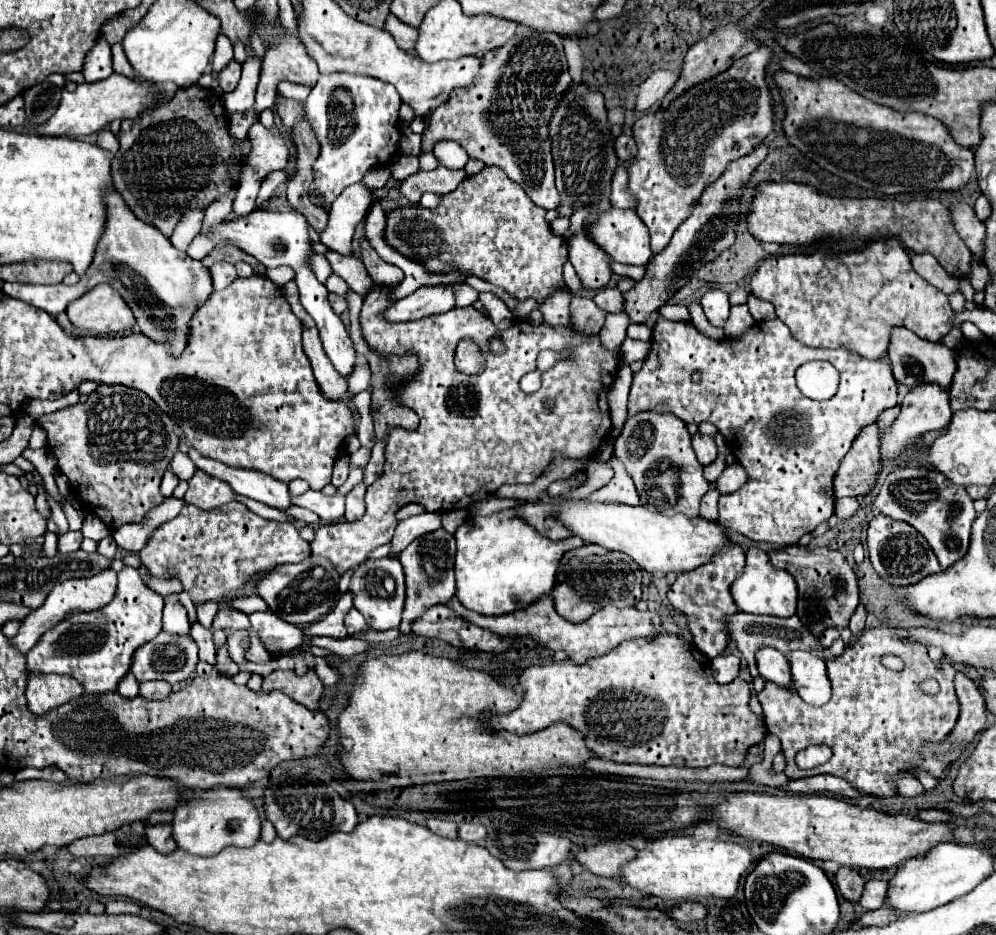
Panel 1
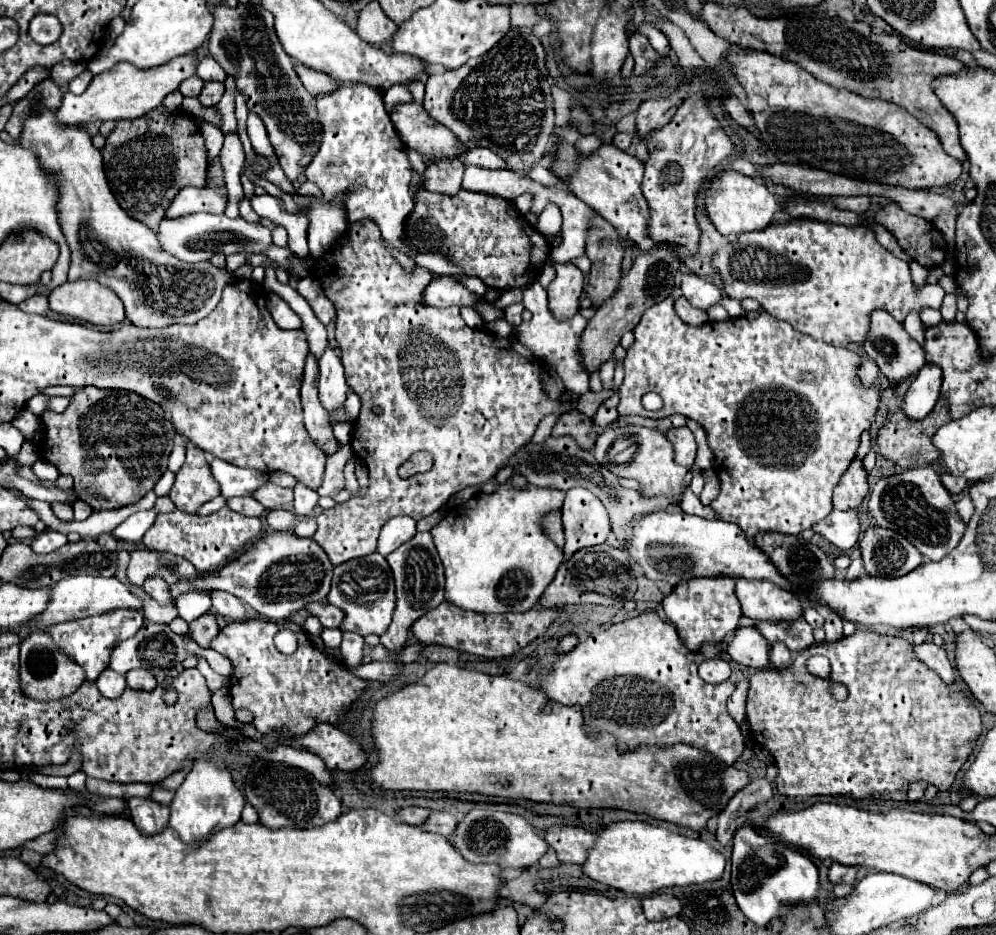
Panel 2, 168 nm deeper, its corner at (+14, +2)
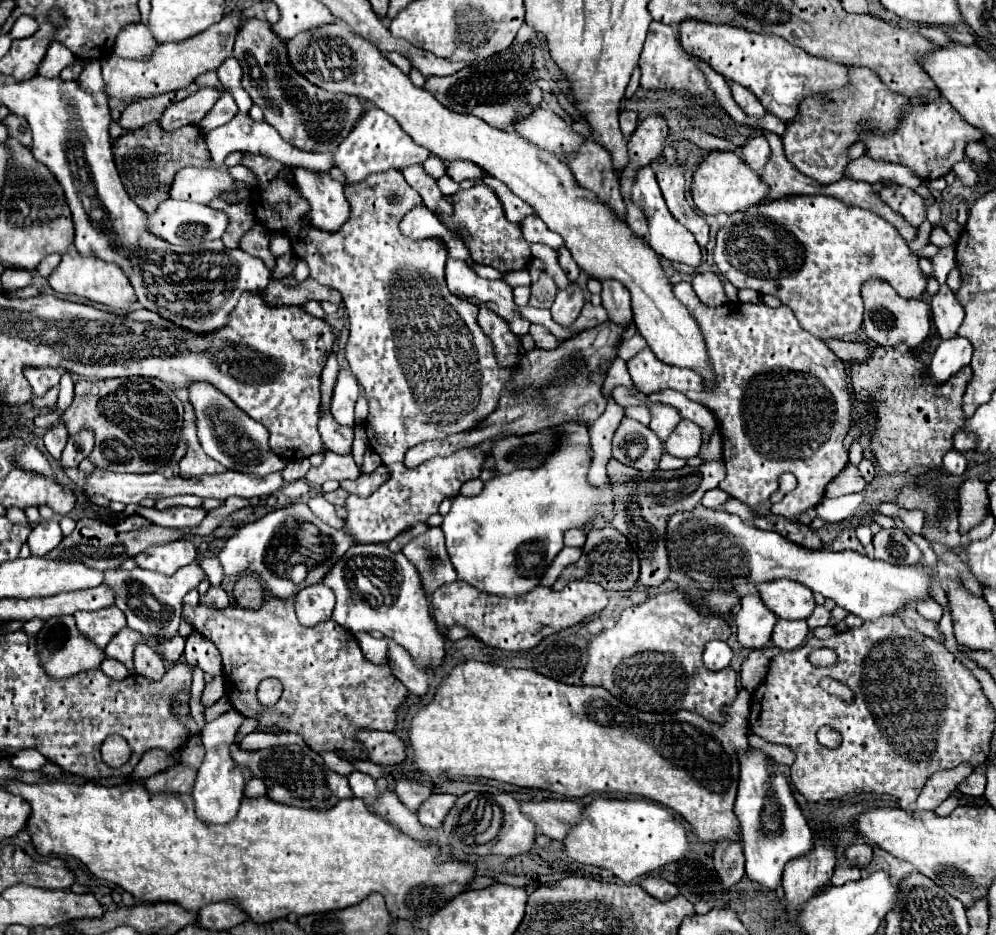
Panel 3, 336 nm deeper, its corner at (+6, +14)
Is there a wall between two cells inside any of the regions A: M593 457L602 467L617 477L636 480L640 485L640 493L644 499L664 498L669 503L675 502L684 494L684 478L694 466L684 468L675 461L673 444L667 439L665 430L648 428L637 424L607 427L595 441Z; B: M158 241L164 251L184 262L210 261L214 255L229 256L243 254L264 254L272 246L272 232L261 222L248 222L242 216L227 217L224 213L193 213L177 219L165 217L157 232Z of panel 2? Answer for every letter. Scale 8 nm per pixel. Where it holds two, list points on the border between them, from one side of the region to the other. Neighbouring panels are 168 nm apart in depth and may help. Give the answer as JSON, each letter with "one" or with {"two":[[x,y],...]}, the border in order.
{"A":"one","B":"one"}

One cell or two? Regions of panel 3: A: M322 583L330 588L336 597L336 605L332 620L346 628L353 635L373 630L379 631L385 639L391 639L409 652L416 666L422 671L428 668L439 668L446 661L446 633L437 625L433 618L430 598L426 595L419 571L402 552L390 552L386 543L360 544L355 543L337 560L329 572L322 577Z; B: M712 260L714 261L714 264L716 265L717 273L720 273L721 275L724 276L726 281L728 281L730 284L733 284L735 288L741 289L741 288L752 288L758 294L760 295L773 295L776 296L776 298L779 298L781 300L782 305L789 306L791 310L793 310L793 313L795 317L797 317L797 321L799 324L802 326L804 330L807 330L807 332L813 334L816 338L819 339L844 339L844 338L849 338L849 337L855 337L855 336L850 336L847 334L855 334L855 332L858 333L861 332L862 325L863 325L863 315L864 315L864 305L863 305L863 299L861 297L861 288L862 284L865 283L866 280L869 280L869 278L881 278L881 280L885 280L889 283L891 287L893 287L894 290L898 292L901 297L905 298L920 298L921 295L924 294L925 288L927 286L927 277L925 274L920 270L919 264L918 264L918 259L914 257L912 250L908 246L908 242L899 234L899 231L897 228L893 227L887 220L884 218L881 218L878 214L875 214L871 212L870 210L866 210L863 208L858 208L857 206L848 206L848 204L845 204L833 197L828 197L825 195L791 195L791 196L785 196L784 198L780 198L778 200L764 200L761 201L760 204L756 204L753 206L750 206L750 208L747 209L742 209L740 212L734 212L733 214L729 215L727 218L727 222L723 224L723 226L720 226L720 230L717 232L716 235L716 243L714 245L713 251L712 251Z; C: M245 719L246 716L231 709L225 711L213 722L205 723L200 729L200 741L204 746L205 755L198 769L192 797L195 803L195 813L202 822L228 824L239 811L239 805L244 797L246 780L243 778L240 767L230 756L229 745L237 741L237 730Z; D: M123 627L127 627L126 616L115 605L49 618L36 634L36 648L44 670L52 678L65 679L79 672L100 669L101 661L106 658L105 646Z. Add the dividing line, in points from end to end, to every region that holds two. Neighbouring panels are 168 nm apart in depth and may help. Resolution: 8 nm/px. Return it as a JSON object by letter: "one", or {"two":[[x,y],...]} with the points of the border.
{"A":"one","B":"one","C":"one","D":{"two":[[72,615],[76,627],[90,641],[103,649]]}}

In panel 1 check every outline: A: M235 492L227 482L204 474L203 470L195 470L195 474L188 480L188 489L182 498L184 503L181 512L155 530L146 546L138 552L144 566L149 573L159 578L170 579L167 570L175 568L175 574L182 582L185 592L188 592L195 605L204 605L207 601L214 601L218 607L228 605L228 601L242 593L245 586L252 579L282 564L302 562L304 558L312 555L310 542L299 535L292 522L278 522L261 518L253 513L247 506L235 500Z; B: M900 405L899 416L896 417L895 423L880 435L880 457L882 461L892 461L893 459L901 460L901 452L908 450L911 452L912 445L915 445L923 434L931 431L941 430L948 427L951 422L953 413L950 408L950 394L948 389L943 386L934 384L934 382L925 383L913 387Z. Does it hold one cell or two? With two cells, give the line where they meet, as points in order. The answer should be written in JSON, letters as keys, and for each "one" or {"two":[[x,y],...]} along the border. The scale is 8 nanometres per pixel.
{"A":{"two":[[234,499],[215,509],[209,510],[201,509],[191,503],[184,504]]},"B":"one"}

